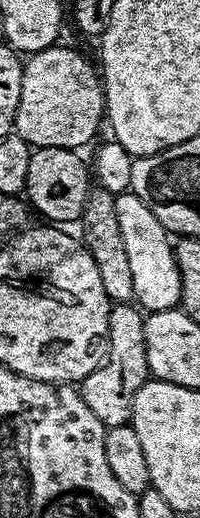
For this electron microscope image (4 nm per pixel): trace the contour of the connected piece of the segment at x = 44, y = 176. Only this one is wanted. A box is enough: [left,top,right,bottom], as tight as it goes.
[24,147,92,225]

